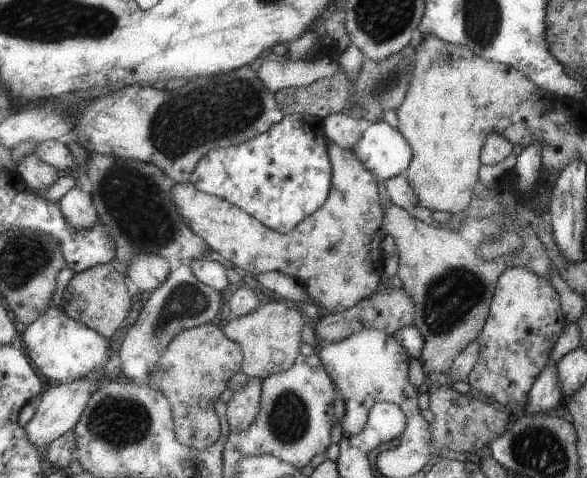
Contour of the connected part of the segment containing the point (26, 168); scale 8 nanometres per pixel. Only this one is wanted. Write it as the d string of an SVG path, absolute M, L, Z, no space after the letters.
M36 152L26 155L17 165L17 170L26 184L36 192L38 189L48 188L62 175L62 172L44 162Z

